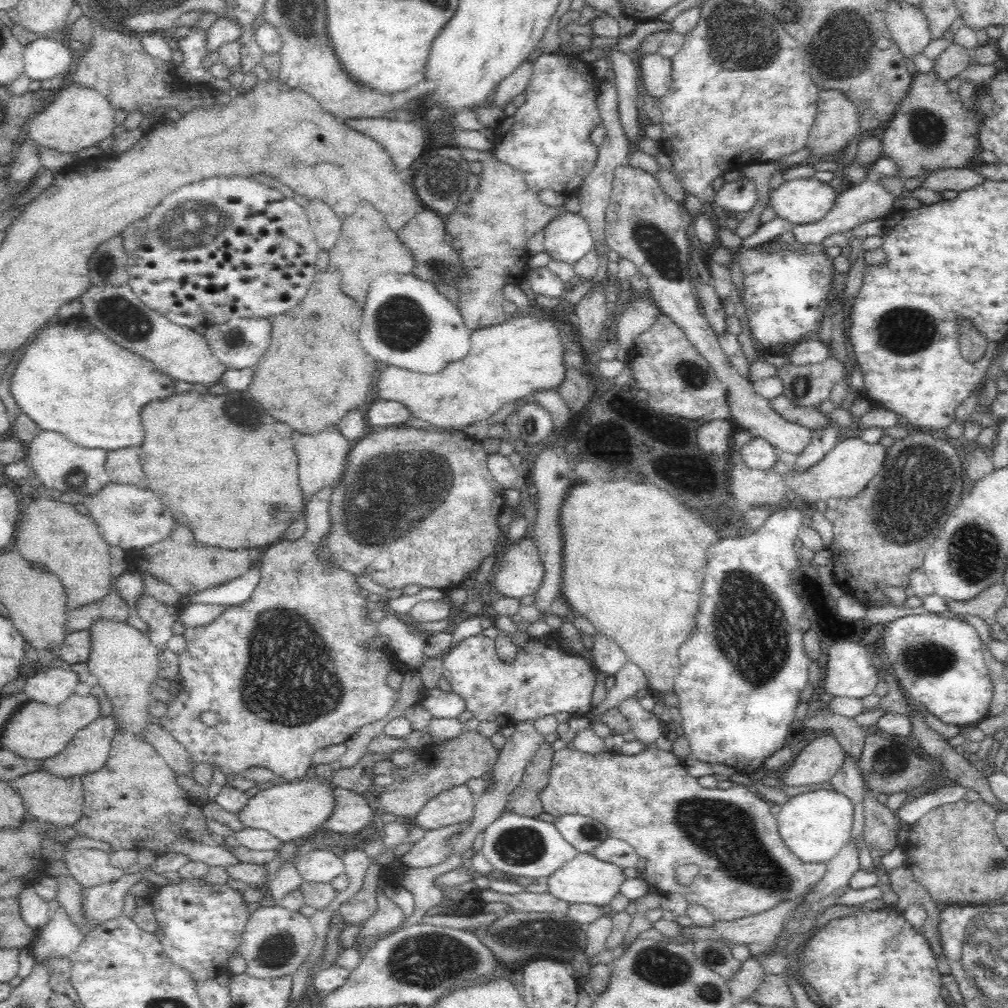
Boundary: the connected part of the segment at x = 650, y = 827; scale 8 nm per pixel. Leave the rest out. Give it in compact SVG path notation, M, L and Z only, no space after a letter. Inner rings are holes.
M568 745L554 753L548 784L539 794L543 812L548 812L548 814L552 814L554 817L559 817L564 814L580 814L599 820L607 828L609 837L625 841L630 844L630 846L634 847L639 858L646 858L644 879L652 890L662 894L668 892L681 894L689 903L704 906L704 908L714 916L716 921L741 919L754 914L760 914L760 912L764 912L764 910L768 910L768 908L774 908L776 904L780 904L780 902L784 902L784 900L796 900L798 896L803 896L804 892L807 892L810 886L817 884L825 875L825 863L804 862L797 856L794 856L792 851L786 848L779 835L775 815L770 812L771 804L765 801L763 796L758 794L755 788L750 788L749 786L738 783L733 783L731 788L726 790L717 787L704 788L698 783L696 777L686 772L682 760L678 762L678 764L672 766L672 758L674 758L674 755L672 750L663 751L657 747L650 747L634 755L622 755L621 752L608 753L606 750L603 753L586 754L585 752L572 749L572 746ZM687 864L696 864L699 868L699 873L690 884L680 885L678 881L674 879L674 872L675 869Z

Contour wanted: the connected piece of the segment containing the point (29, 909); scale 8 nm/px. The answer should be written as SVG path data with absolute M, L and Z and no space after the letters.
M29 883L17 896L22 920L35 932L43 929L51 916L51 904L38 896Z

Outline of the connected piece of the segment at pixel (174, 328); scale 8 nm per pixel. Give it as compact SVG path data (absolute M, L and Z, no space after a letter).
M122 284L122 286L90 286L79 299L82 302L84 315L98 330L102 331L104 336L110 338L112 342L120 344L121 348L126 348L154 363L155 368L158 368L160 372L167 374L174 380L184 380L184 382L192 384L200 382L200 384L208 387L220 382L220 378L227 369L212 355L205 335L196 333L192 328L174 324L165 316L154 312L136 296L136 293L128 284Z

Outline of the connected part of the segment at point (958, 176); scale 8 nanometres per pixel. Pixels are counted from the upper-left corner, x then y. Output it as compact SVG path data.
M943 168L932 171L921 183L921 186L939 193L945 190L959 193L984 181L985 178L978 174L975 168Z

